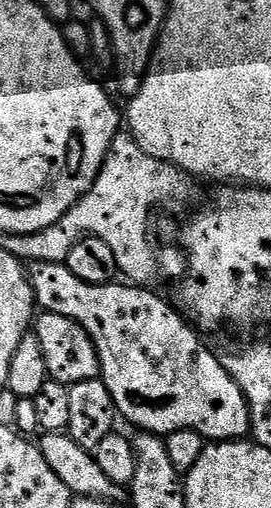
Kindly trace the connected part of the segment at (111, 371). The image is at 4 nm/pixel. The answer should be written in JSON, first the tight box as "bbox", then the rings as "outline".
{"bbox":[27,263,250,441],"outline":[[[35,263],[28,268],[27,274],[36,306],[42,312],[65,315],[91,337],[101,366],[99,378],[107,385],[122,420],[134,423],[142,432],[162,437],[176,431],[194,431],[207,441],[241,441],[250,434],[249,402],[239,385],[235,385],[220,358],[205,348],[204,341],[196,335],[198,332],[190,326],[186,316],[176,306],[173,308],[167,300],[149,291],[153,289],[125,281],[91,285],[79,281],[65,263]]]}

